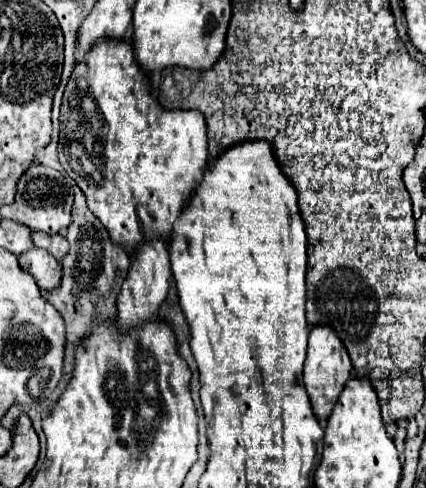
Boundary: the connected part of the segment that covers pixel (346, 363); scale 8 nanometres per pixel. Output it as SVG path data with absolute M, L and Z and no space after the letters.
M313 326L309 332L309 346L307 346L307 358L303 366L303 384L307 388L307 394L311 398L311 406L315 410L315 416L325 422L345 386L345 382L351 378L351 358L343 346L343 342L337 338L335 330L331 326Z

